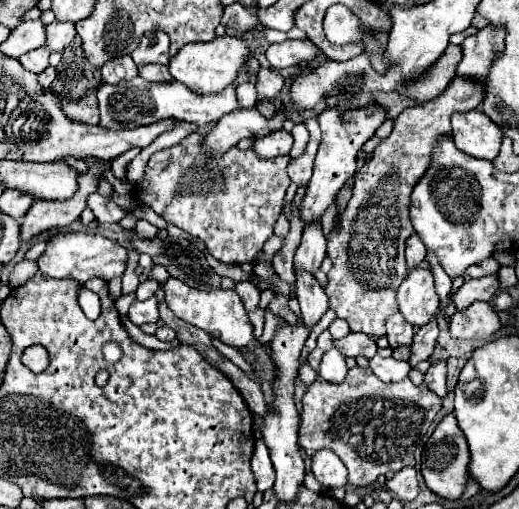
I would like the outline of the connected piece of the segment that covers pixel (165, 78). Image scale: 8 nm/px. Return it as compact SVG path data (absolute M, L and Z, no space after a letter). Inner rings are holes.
M146 66L146 68L140 68L138 72L144 80L150 80L150 82L158 82L158 84L174 82L172 74L168 72L168 66Z

